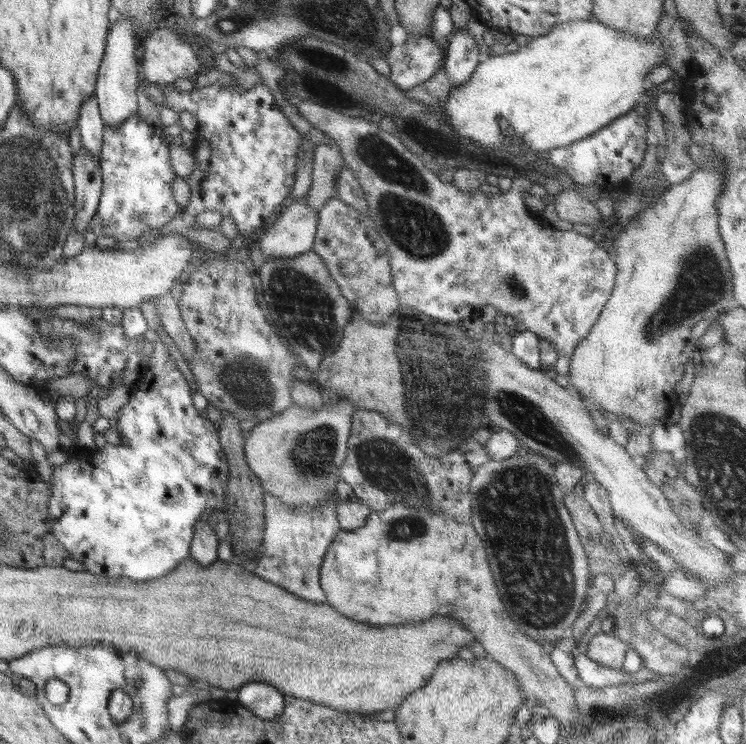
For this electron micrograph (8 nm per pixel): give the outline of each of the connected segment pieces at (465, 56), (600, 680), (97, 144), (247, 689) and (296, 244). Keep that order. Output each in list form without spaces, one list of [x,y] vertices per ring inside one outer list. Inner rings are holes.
[[[467,27],[464,30],[456,29],[448,36],[450,43],[444,60],[444,71],[452,87],[462,87],[472,77],[475,68],[482,61],[479,49],[468,34]]]
[[[586,654],[575,656],[574,664],[578,671],[579,682],[583,686],[602,688],[610,685],[626,684],[632,681],[632,674],[627,674],[623,669],[608,668],[590,660]]]
[[[92,95],[82,106],[77,120],[82,147],[90,157],[100,157],[103,150],[104,126],[96,96]]]
[[[246,682],[237,691],[238,702],[261,720],[272,722],[284,710],[284,694],[266,682]]]
[[[296,201],[282,208],[275,224],[260,235],[259,246],[264,260],[272,257],[295,257],[312,250],[318,230],[319,211]]]

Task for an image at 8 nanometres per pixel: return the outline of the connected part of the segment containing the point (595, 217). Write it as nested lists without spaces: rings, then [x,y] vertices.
[[[564,190],[554,196],[554,205],[562,223],[582,223],[599,225],[603,220],[602,214],[594,202],[582,197],[575,190]]]

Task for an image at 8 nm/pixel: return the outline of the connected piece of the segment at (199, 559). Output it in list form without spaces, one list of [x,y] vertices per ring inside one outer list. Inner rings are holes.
[[[200,520],[193,533],[186,557],[198,567],[208,569],[217,560],[219,540],[212,528]]]

